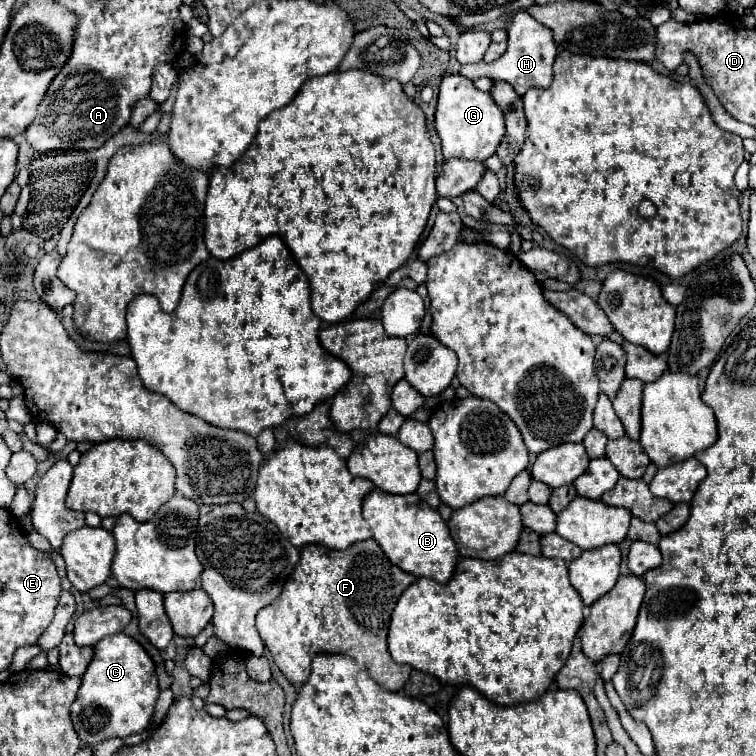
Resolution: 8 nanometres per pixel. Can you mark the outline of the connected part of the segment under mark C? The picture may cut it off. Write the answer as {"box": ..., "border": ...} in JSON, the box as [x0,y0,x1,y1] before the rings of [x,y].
{"box":[71,634,159,746],"border":[[[109,634],[93,646],[93,658],[81,678],[81,688],[71,704],[71,718],[79,740],[95,746],[109,738],[127,738],[143,732],[153,718],[159,696],[155,664],[141,644],[125,634]]]}

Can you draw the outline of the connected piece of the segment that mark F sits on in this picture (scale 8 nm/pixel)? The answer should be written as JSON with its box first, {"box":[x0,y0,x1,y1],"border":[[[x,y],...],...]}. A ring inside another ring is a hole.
{"box":[257,538,417,692],"border":[[[373,538],[353,544],[351,548],[345,550],[329,550],[319,544],[307,544],[301,548],[301,560],[295,566],[291,580],[287,580],[287,584],[283,586],[279,600],[257,614],[259,636],[263,638],[267,650],[273,654],[277,668],[285,674],[285,678],[293,686],[299,686],[307,680],[309,668],[287,668],[287,654],[301,658],[311,652],[311,654],[351,656],[361,668],[369,672],[369,676],[375,682],[379,682],[389,692],[399,692],[411,674],[411,666],[401,666],[391,658],[387,650],[387,630],[397,600],[401,598],[405,588],[415,580],[417,578],[413,574],[407,574],[395,564],[391,564],[391,560],[383,554],[383,550]]]}

